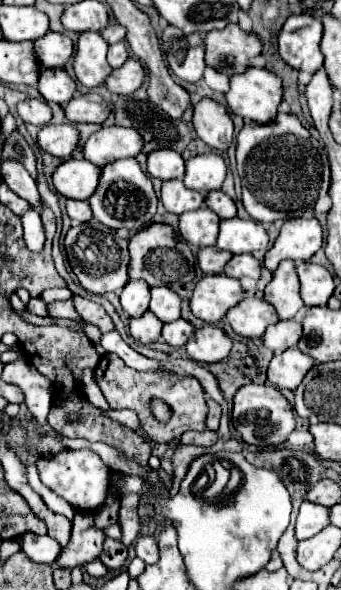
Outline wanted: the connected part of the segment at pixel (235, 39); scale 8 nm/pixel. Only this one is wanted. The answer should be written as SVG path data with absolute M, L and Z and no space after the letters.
M227 24L223 30L207 32L205 62L221 74L233 76L249 68L249 58L261 52L261 40L251 32L243 32L237 24Z

